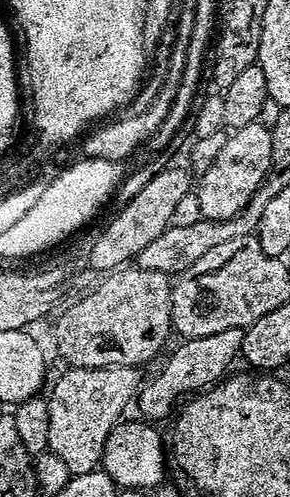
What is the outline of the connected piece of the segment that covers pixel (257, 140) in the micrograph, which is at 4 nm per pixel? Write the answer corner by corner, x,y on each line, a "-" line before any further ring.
257,121
233,131
227,137
224,148
220,148
214,163
202,173
196,182
200,212
205,221
222,222
225,218
242,213
249,207
254,193
263,189
272,160
270,131
271,127
261,126

